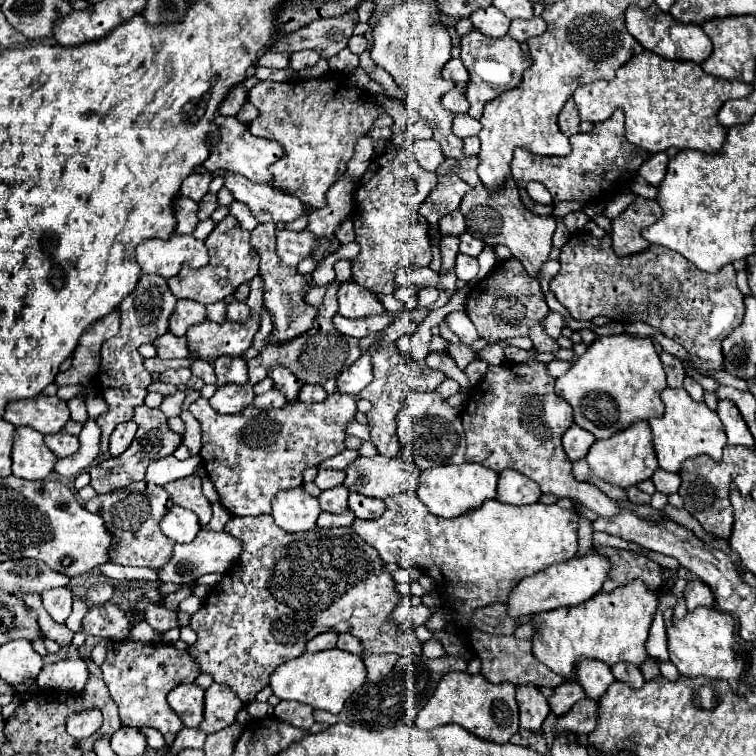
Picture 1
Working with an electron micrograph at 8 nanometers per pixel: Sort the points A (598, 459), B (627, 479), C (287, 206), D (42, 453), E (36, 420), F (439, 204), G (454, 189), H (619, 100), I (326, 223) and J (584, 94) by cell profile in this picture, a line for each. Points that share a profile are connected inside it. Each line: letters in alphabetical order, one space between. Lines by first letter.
A B
C
D
E
F G
H J
I

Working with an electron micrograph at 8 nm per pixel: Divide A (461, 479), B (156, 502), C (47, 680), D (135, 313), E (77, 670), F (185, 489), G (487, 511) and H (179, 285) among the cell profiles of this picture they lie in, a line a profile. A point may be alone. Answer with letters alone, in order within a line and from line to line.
A
B
C E
D
F
G
H

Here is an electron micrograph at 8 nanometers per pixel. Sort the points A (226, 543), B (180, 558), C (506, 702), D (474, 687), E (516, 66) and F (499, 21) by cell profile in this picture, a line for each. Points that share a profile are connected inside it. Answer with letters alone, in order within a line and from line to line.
A B
C D
E
F

